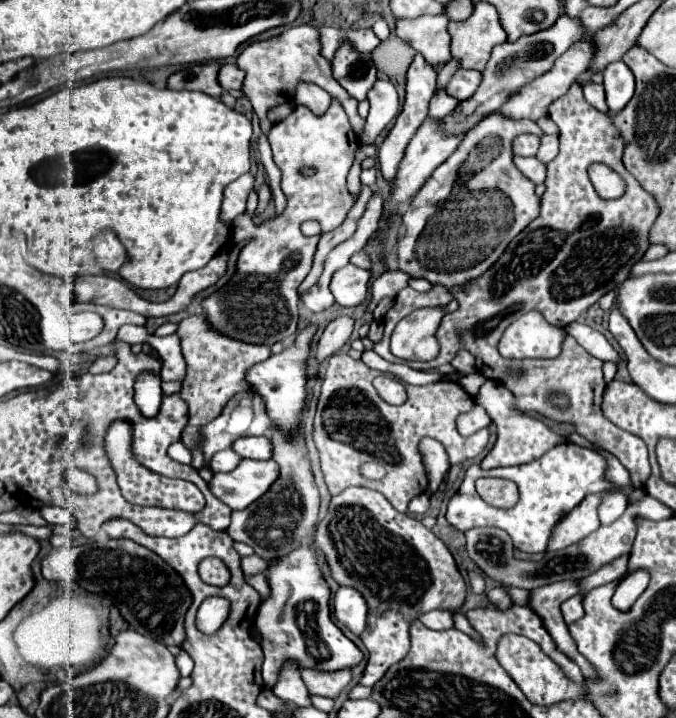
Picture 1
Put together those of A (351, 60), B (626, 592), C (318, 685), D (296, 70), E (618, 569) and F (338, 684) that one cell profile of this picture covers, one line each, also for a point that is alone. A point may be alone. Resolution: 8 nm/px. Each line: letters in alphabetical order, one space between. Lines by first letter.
A
B
C F
D
E

